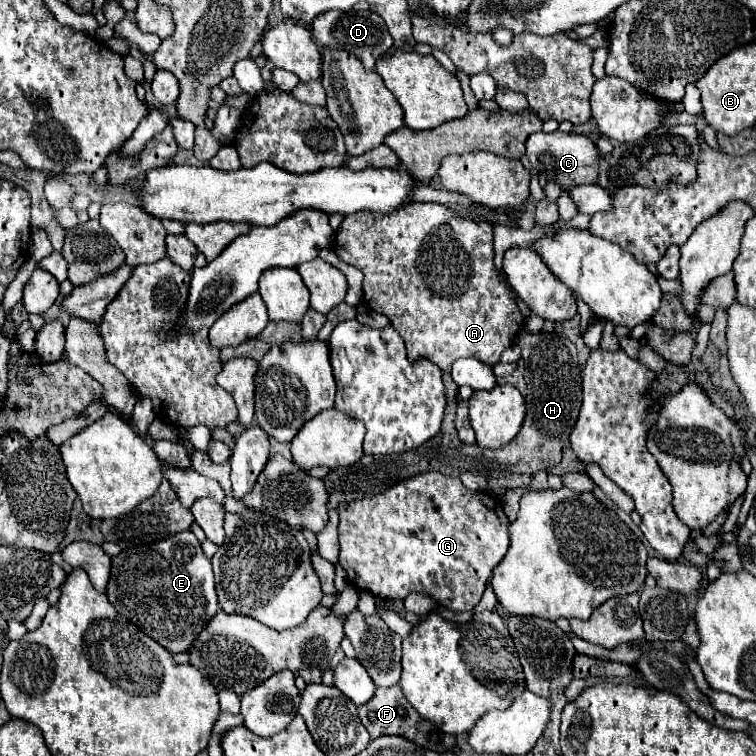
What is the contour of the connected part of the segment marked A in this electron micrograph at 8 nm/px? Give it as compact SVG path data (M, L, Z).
M413 203L413 205L405 205L405 209L397 209L397 213L355 213L353 217L345 217L341 227L335 233L335 245L333 245L335 255L357 267L365 277L363 277L363 301L367 303L369 309L383 313L391 319L391 325L399 331L399 335L403 337L405 345L407 345L407 355L411 359L431 359L433 363L437 363L443 371L449 371L449 365L461 357L475 357L487 365L495 365L499 363L499 357L505 349L509 349L511 345L515 345L515 339L521 331L521 327L525 325L525 317L521 313L521 309L517 307L517 301L511 295L511 289L507 285L507 281L499 275L495 263L493 263L493 225L487 223L485 219L479 217L463 217L453 213L451 209L437 205L437 203Z

